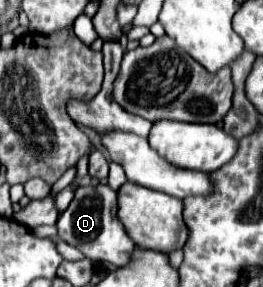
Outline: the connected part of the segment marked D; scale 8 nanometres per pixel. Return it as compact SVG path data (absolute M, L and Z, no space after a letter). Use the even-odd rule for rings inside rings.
M107 184L77 188L69 208L57 220L57 230L67 244L83 252L83 256L93 262L111 262L121 266L135 248L133 240L127 236L123 224L117 218L117 194Z

